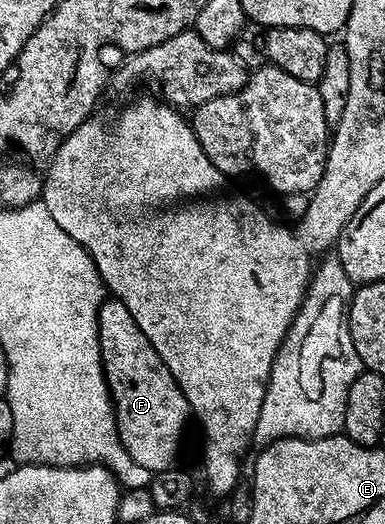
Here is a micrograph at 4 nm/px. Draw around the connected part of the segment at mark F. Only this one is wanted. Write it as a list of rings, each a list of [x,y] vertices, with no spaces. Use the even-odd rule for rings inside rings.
[[[112,296],[106,297],[97,319],[99,352],[109,395],[113,397],[117,431],[131,460],[154,472],[174,469],[178,465],[177,453],[181,450],[185,425],[191,422],[187,396],[175,384],[175,376],[171,376],[159,352],[151,348],[151,340],[143,336],[143,328],[135,324],[135,316],[127,312],[127,304]]]

